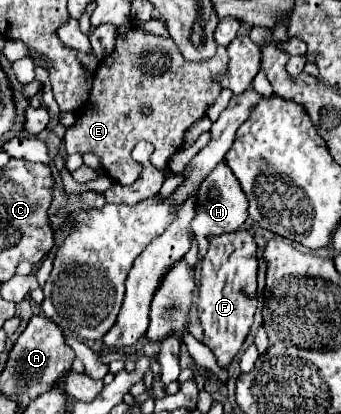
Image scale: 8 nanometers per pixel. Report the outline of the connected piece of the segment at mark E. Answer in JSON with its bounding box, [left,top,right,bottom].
[66,19,228,185]

